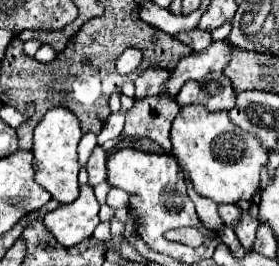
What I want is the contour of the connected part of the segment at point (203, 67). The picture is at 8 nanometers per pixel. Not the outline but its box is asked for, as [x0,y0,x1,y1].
[160,41,230,99]

